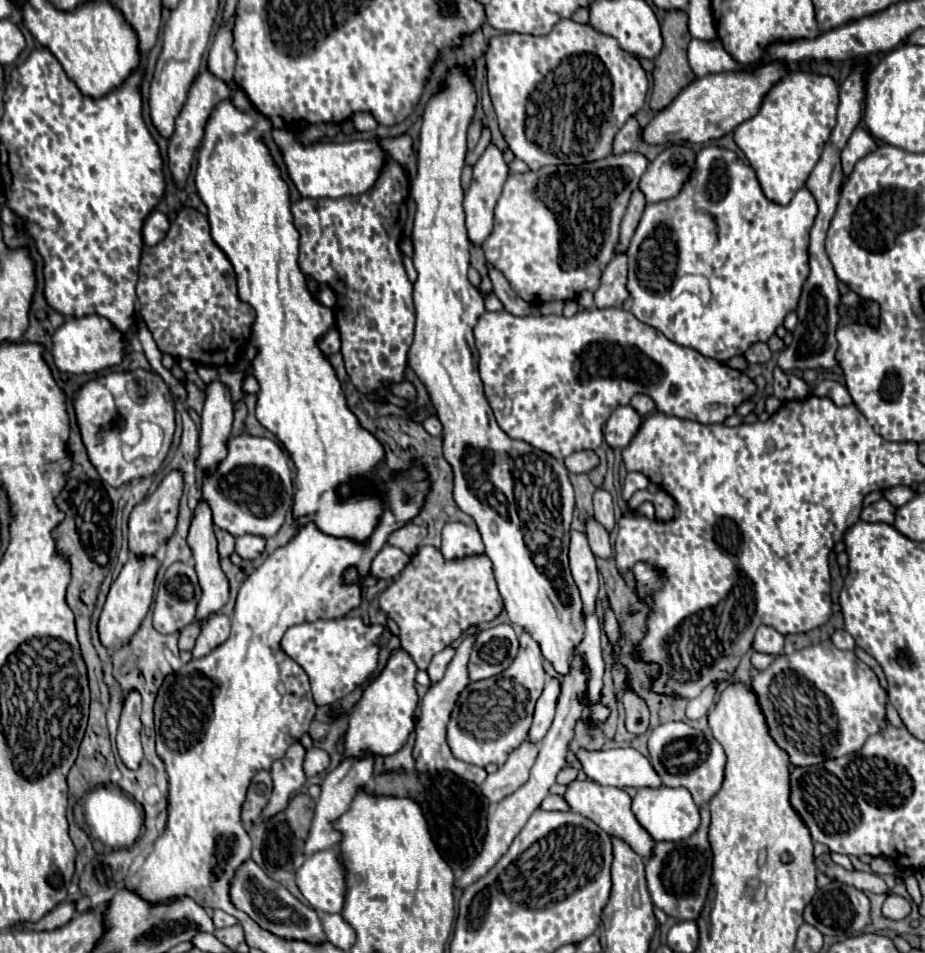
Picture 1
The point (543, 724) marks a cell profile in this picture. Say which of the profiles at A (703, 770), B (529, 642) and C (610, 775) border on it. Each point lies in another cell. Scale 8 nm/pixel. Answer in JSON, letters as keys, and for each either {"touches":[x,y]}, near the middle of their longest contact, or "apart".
{"A":"apart","B":{"touches":[534,708]},"C":"apart"}

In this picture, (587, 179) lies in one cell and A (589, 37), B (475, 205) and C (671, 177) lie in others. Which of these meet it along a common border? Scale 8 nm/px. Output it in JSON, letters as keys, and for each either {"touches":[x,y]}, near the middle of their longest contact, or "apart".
{"A":{"touches":[570,164]},"B":{"touches":[494,210]},"C":{"touches":[642,174]}}

